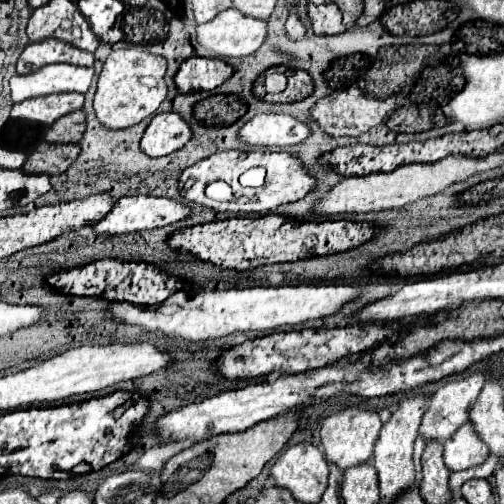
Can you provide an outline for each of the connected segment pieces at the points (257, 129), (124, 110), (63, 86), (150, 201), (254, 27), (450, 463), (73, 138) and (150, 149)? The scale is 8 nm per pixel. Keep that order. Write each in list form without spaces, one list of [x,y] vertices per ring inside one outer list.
[[[259,114],[241,128],[241,140],[251,146],[283,148],[309,138],[311,128],[289,114]]]
[[[115,50],[109,54],[109,58],[103,64],[103,72],[99,74],[97,82],[97,94],[95,94],[95,112],[99,122],[105,128],[127,128],[139,124],[143,118],[157,112],[161,102],[167,96],[167,84],[165,84],[165,72],[167,72],[167,60],[163,56],[151,54],[151,52],[139,52],[139,50]]]
[[[49,64],[31,74],[15,74],[11,84],[13,102],[23,102],[33,96],[47,96],[55,92],[87,92],[93,80],[93,68]]]
[[[123,196],[93,230],[103,234],[125,234],[169,226],[187,216],[191,216],[191,208],[185,202],[153,196]]]
[[[227,8],[211,22],[199,24],[197,38],[217,58],[249,56],[267,38],[267,20],[249,18],[237,8]]]
[[[471,422],[461,426],[461,430],[457,430],[457,434],[453,434],[453,438],[443,444],[443,460],[451,472],[479,466],[487,460],[487,456],[489,450],[477,436]]]
[[[75,110],[53,122],[45,134],[45,140],[61,142],[61,144],[69,144],[69,142],[77,144],[83,138],[83,132],[85,132],[85,112]]]
[[[177,112],[157,114],[147,126],[141,148],[147,156],[167,156],[175,150],[181,150],[193,136],[191,126]]]

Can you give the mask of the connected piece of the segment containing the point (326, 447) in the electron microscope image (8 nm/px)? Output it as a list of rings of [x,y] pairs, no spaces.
[[[347,408],[339,414],[329,416],[321,426],[321,446],[327,462],[339,466],[341,470],[347,470],[351,466],[361,466],[371,460],[373,444],[379,438],[381,430],[381,418],[375,412],[365,412],[359,408]]]

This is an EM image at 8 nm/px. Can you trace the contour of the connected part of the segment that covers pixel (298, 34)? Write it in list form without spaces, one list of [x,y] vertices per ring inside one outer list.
[[[291,12],[291,14],[289,14],[285,28],[287,28],[287,36],[289,36],[291,40],[301,40],[301,38],[305,36],[305,32],[307,32],[305,26],[303,26],[303,22],[299,20],[297,12]]]

